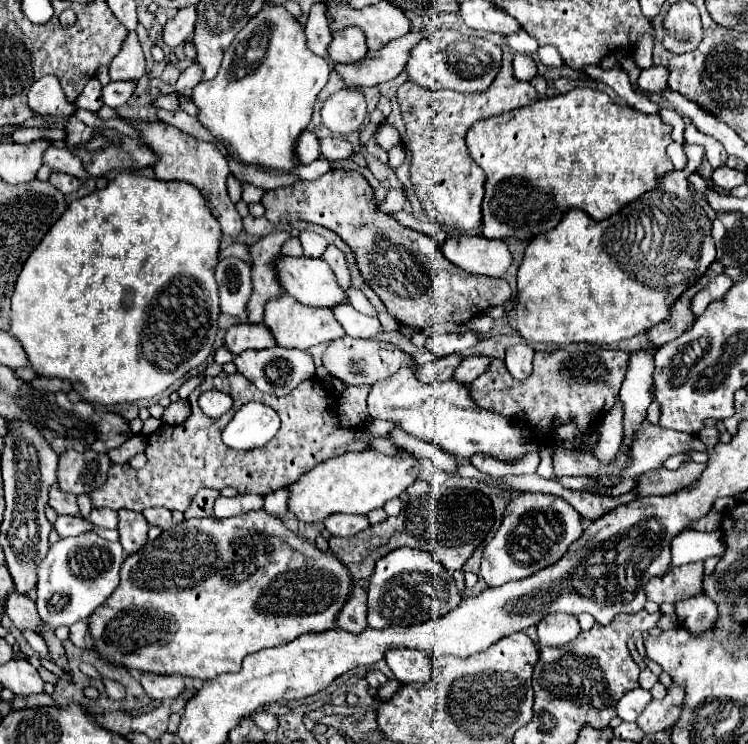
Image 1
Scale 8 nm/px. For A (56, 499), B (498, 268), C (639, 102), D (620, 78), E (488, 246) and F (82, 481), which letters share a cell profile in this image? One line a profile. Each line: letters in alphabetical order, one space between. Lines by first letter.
A
B E
C D
F

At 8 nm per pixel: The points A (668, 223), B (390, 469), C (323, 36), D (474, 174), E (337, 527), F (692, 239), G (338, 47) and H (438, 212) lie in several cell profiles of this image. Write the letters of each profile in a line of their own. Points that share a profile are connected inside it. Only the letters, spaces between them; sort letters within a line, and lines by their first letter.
A F
B
C
D H
E
G

